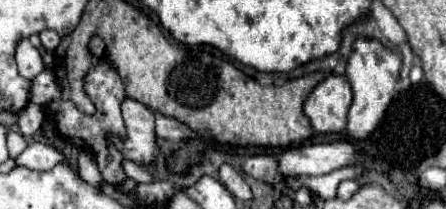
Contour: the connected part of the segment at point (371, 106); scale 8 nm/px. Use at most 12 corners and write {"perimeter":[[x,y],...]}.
{"perimeter":[[355,39],[347,133],[365,139],[383,119],[403,57]]}

